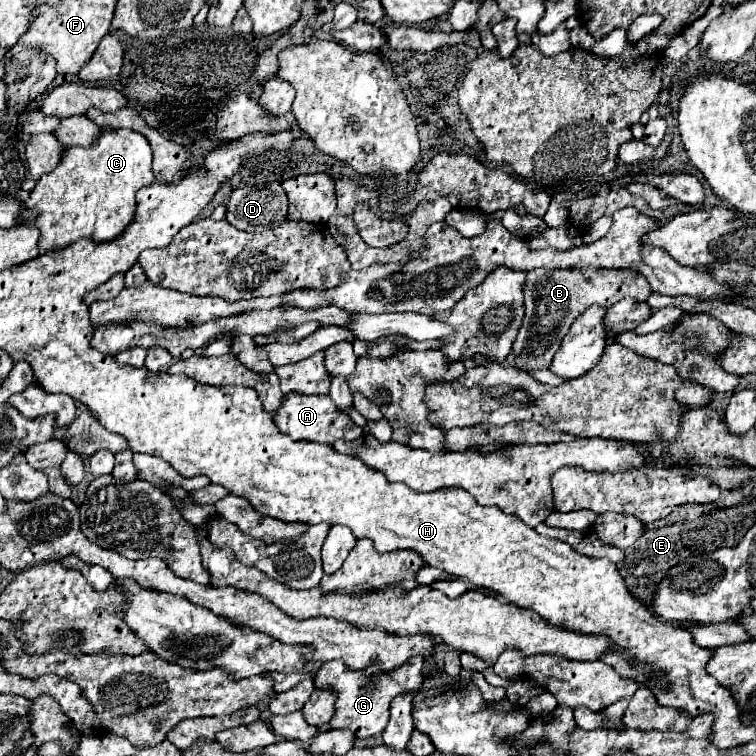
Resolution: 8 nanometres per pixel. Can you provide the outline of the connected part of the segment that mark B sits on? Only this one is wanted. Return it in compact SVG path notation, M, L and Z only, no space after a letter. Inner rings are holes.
M535 268L525 280L525 318L519 328L517 340L513 342L513 354L519 370L549 368L563 336L579 314L591 306L609 308L623 298L635 298L645 302L651 294L651 286L641 274L605 270L605 268ZM597 270L601 270L597 274Z

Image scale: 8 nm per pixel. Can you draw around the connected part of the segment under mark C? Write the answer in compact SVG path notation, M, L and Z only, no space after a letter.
M101 130L101 136L95 140L95 144L91 144L89 148L67 148L63 162L51 174L45 174L37 180L29 200L23 202L21 206L21 212L35 210L37 218L35 220L23 218L23 224L33 224L35 228L39 228L41 252L67 248L79 238L91 238L97 244L113 242L125 234L125 230L135 218L135 212L137 212L135 194L143 186L149 186L155 182L151 162L153 162L153 154L151 154L149 142L141 134L133 130L115 130L115 132Z

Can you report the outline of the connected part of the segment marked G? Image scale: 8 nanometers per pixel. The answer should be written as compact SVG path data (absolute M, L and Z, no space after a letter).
M415 656L415 660L407 660L399 672L395 672L393 678L389 676L379 676L379 672L351 672L341 660L331 660L321 666L321 670L315 676L315 684L319 688L331 688L339 692L339 698L335 702L335 714L329 722L331 730L349 730L353 732L355 738L369 738L373 734L379 734L385 730L389 722L389 704L395 696L399 694L409 694L409 692L419 692L423 686L423 660Z

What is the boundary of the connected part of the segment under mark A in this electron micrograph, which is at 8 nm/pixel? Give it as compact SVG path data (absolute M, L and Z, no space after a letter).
M291 392L283 398L281 408L277 408L273 414L275 426L293 440L313 440L323 444L333 444L335 440L355 440L363 434L363 430L343 412L335 412L335 404L329 396L303 396L297 392Z

